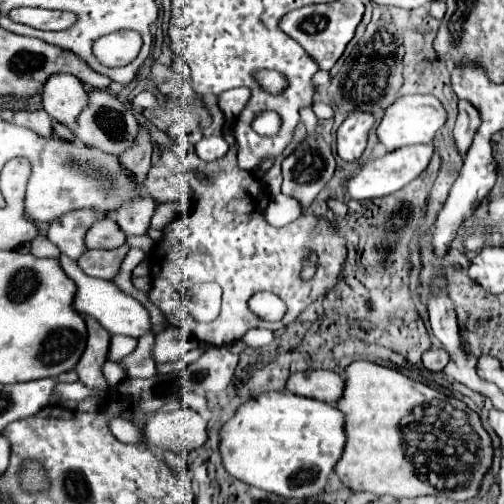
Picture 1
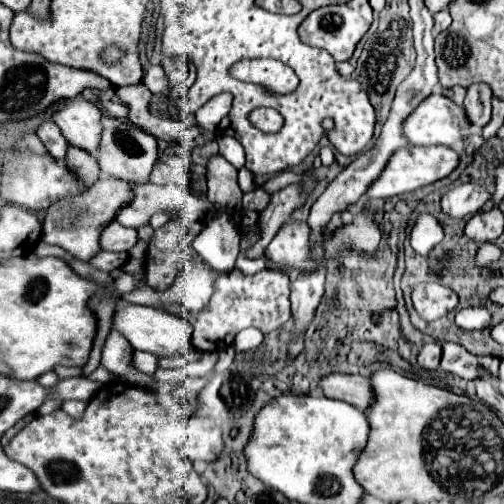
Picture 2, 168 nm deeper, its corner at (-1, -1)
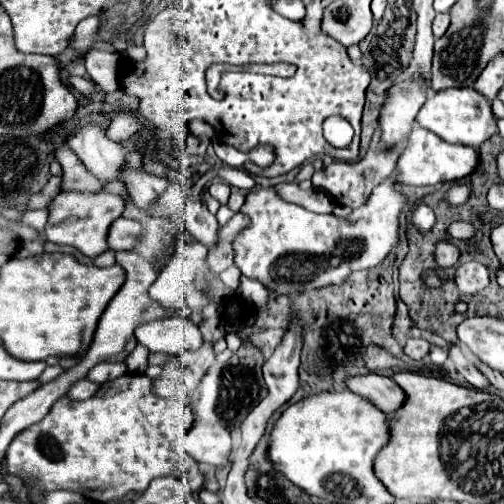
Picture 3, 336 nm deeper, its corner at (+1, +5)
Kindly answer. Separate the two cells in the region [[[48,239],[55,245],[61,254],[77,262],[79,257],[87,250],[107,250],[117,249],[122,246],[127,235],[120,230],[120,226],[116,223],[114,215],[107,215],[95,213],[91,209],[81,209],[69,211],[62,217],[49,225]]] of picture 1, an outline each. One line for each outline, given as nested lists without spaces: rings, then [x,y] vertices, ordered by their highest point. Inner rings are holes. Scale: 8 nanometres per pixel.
[[[91,209],[69,211],[49,225],[47,237],[61,254],[77,262],[84,251],[87,251],[85,236],[88,229],[104,216]]]
[[[107,215],[90,226],[85,236],[85,246],[87,250],[117,249],[125,243],[126,237],[114,215]]]

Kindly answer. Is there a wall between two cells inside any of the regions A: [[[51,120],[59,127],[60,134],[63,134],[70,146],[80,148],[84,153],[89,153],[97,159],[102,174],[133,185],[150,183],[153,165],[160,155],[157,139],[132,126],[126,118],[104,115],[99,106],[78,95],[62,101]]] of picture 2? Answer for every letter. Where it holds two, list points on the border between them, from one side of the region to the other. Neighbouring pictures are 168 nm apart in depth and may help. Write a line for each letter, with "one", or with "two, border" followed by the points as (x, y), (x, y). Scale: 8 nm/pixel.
A: two, border (104, 115), (101, 118), (102, 132), (97, 158)

